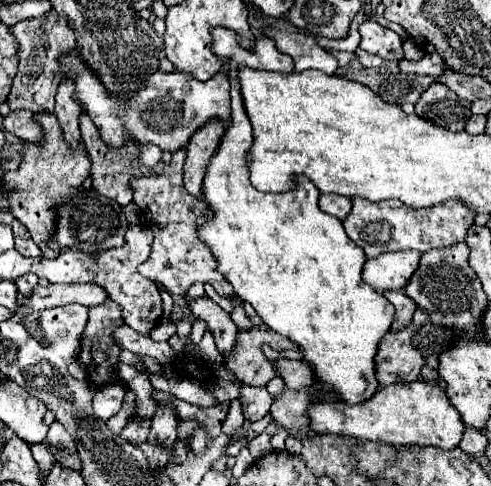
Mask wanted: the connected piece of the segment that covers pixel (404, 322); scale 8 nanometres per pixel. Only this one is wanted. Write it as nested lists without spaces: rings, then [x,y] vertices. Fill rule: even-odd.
[[[386,290],[384,292],[384,298],[396,308],[392,330],[406,328],[410,324],[410,320],[412,320],[412,314],[416,310],[416,304],[402,290]]]

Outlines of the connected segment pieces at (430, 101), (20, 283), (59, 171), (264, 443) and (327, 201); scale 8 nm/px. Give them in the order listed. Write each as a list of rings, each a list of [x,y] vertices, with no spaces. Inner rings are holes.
[[[432,84],[416,102],[416,114],[452,132],[464,130],[470,118],[470,102],[462,100],[446,84]]]
[[[26,274],[26,276],[16,280],[16,286],[18,286],[18,292],[22,296],[30,296],[30,292],[38,286],[38,276],[36,274]]]
[[[38,112],[34,114],[34,122],[40,124],[44,136],[38,144],[24,142],[24,158],[18,168],[18,172],[6,172],[4,184],[10,190],[18,190],[10,196],[10,212],[14,218],[18,218],[28,232],[32,234],[34,242],[42,248],[46,258],[56,258],[58,252],[44,248],[44,242],[54,232],[54,206],[62,198],[70,198],[84,178],[90,176],[90,160],[86,160],[86,150],[82,148],[82,142],[78,148],[70,148],[70,144],[64,142],[62,128],[52,112]]]
[[[262,432],[262,434],[254,436],[254,438],[248,442],[248,448],[250,448],[250,452],[252,452],[252,456],[254,456],[256,460],[258,460],[258,458],[262,458],[262,456],[266,456],[266,454],[270,454],[270,452],[272,452],[270,436],[268,436],[266,432]]]
[[[322,194],[320,196],[320,208],[340,220],[344,220],[346,214],[352,210],[352,200],[348,196],[334,196],[334,194]]]

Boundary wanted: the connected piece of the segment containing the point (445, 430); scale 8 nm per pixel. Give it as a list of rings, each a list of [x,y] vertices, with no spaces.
[[[416,380],[412,384],[394,384],[382,386],[370,400],[360,404],[346,404],[338,402],[312,402],[308,408],[310,430],[314,434],[342,434],[358,440],[374,440],[386,442],[392,446],[438,446],[444,450],[456,448],[462,432],[464,422],[460,412],[450,404],[446,392],[432,382]]]

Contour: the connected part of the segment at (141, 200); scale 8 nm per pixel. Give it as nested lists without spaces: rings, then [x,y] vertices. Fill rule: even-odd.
[[[178,148],[178,152],[172,154],[172,160],[162,174],[132,180],[134,204],[140,210],[140,220],[154,232],[152,254],[144,264],[138,266],[138,272],[158,282],[172,294],[184,296],[194,282],[202,282],[212,284],[220,296],[232,296],[234,290],[230,288],[228,280],[224,280],[224,276],[218,272],[218,262],[214,260],[214,254],[210,252],[210,248],[206,248],[206,244],[202,244],[202,240],[198,240],[196,218],[208,214],[208,208],[202,200],[188,194],[182,184],[184,158],[184,148]]]

